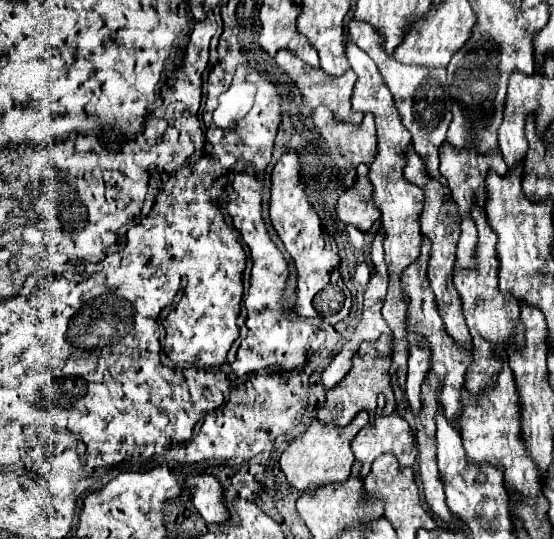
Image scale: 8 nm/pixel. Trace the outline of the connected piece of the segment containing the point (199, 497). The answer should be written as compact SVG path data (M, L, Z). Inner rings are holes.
M197 475L187 477L187 489L191 495L191 503L201 513L207 523L225 523L229 519L229 511L223 505L223 485L213 475Z

